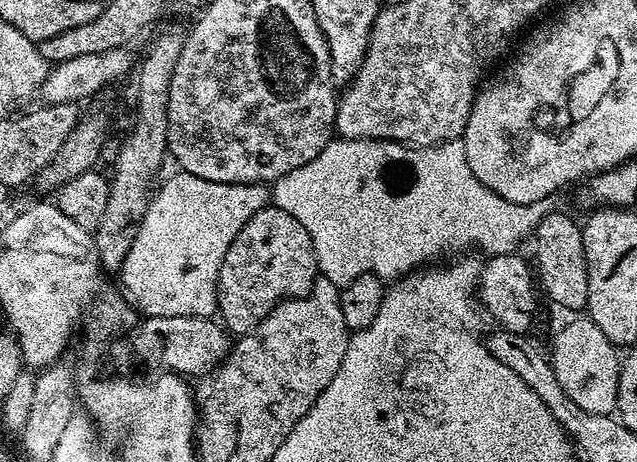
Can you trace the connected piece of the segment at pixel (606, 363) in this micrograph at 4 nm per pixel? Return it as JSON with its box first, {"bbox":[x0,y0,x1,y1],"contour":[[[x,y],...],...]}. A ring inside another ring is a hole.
{"bbox":[551,316,621,415],"contour":[[[577,316],[553,338],[551,361],[559,388],[583,408],[583,412],[612,415],[617,409],[617,381],[621,375],[618,347],[599,332],[588,316]]]}

